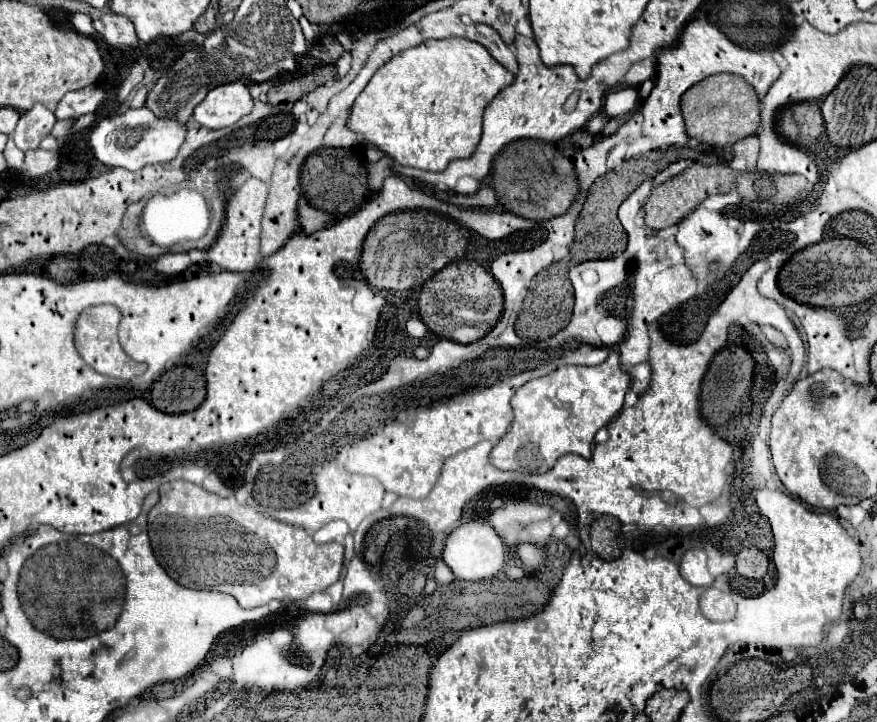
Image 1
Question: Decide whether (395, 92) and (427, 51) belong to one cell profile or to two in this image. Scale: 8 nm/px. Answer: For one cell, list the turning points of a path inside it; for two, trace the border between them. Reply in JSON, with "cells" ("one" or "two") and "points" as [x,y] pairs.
{"cells":"one","points":[[396,88]]}

